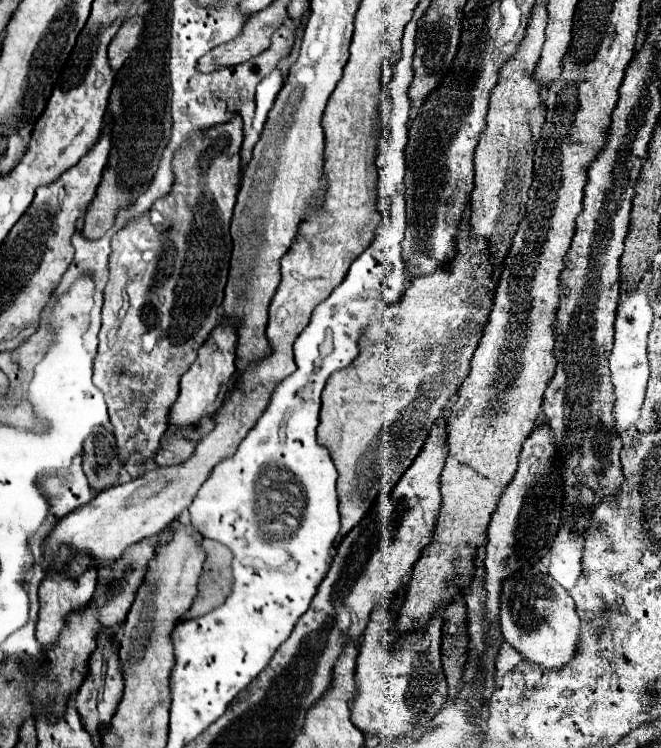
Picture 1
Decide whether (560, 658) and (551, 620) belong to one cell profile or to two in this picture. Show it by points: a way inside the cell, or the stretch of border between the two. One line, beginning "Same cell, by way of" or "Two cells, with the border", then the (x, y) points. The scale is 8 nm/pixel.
Same cell, by way of (565, 641)

